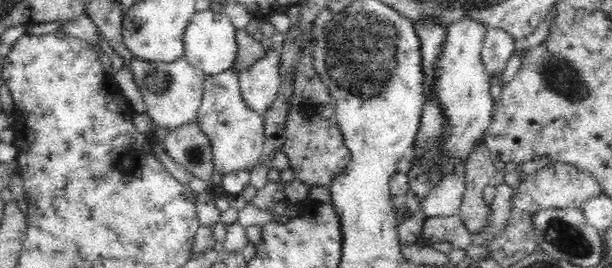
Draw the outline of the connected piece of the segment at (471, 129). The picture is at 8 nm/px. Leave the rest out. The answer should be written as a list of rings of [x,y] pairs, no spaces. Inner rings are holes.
[[[459,21],[446,29],[446,37],[439,45],[439,53],[433,61],[433,74],[429,100],[439,105],[443,116],[441,135],[426,147],[414,145],[412,167],[408,171],[409,187],[403,195],[392,195],[396,207],[407,208],[412,216],[399,227],[400,245],[419,245],[425,242],[424,227],[430,218],[422,208],[426,197],[441,183],[449,173],[465,168],[471,154],[485,145],[485,138],[494,120],[496,101],[491,95],[491,76],[486,72],[482,60],[482,43],[486,33],[485,27],[473,21]]]

